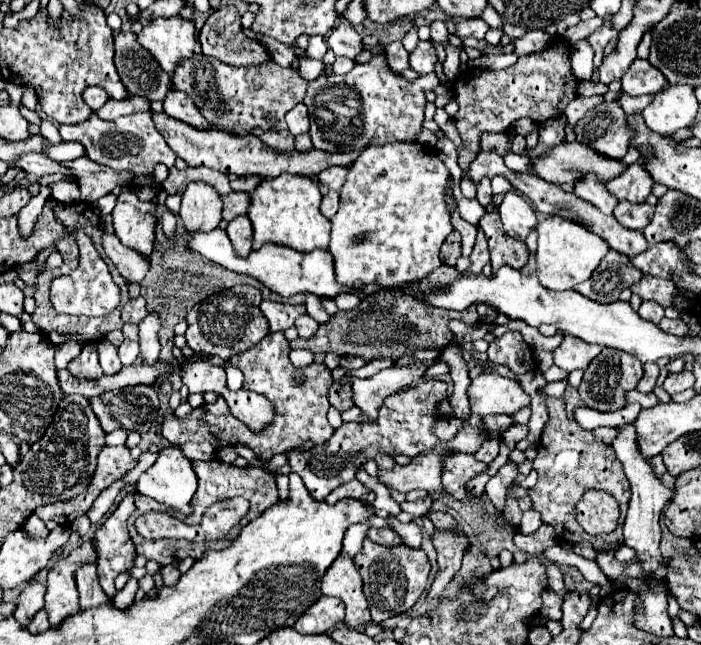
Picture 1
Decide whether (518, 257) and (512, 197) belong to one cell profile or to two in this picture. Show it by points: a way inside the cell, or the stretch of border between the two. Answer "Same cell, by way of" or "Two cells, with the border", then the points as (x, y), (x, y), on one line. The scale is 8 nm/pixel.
Two cells, with the border (497, 209), (498, 214), (500, 215), (501, 223), (503, 224), (505, 231), (508, 233), (508, 236), (514, 237), (515, 239), (525, 242)

